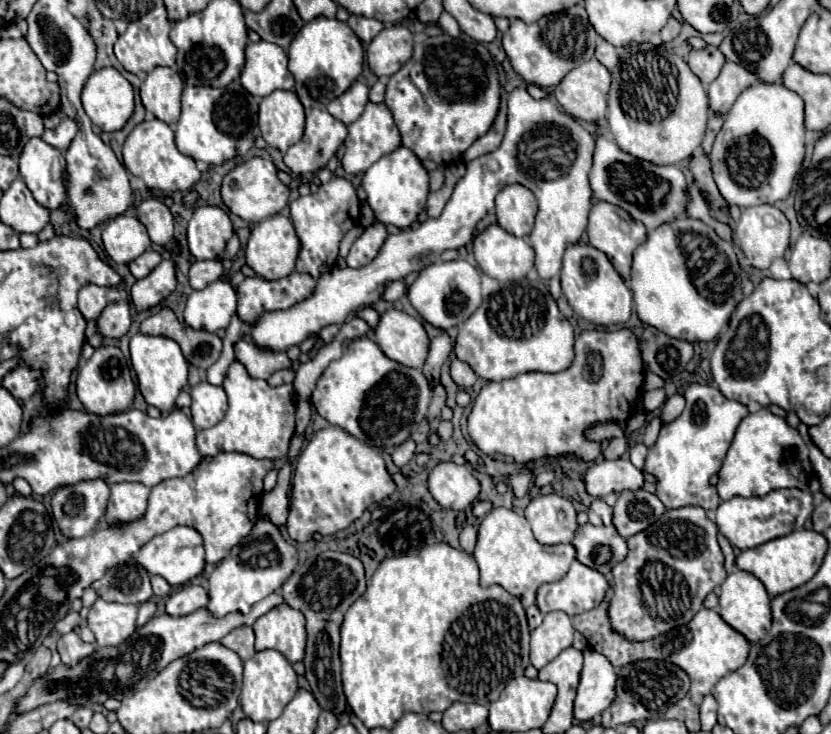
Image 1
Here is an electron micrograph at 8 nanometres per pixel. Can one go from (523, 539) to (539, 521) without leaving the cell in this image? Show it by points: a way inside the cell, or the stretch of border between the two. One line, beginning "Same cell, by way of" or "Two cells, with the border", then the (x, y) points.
Two cells, with the border (523, 513), (538, 543), (556, 546), (572, 542)

